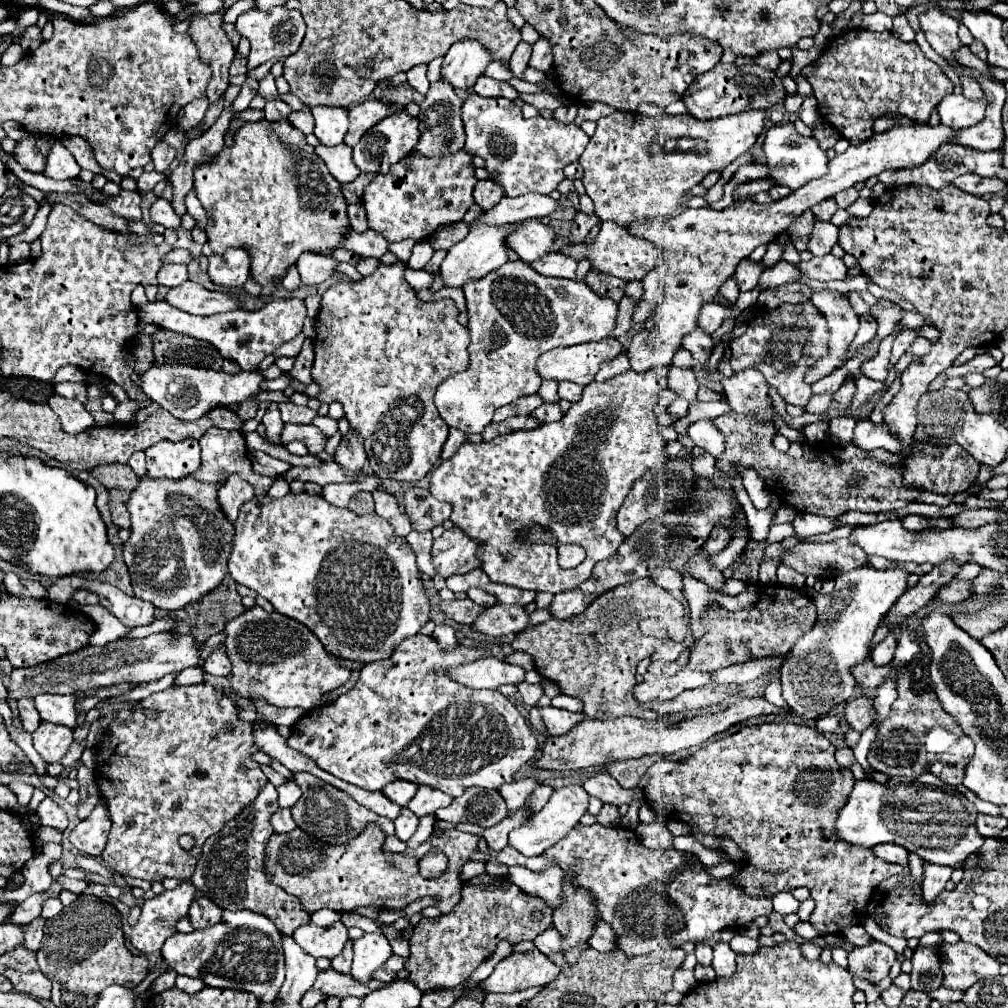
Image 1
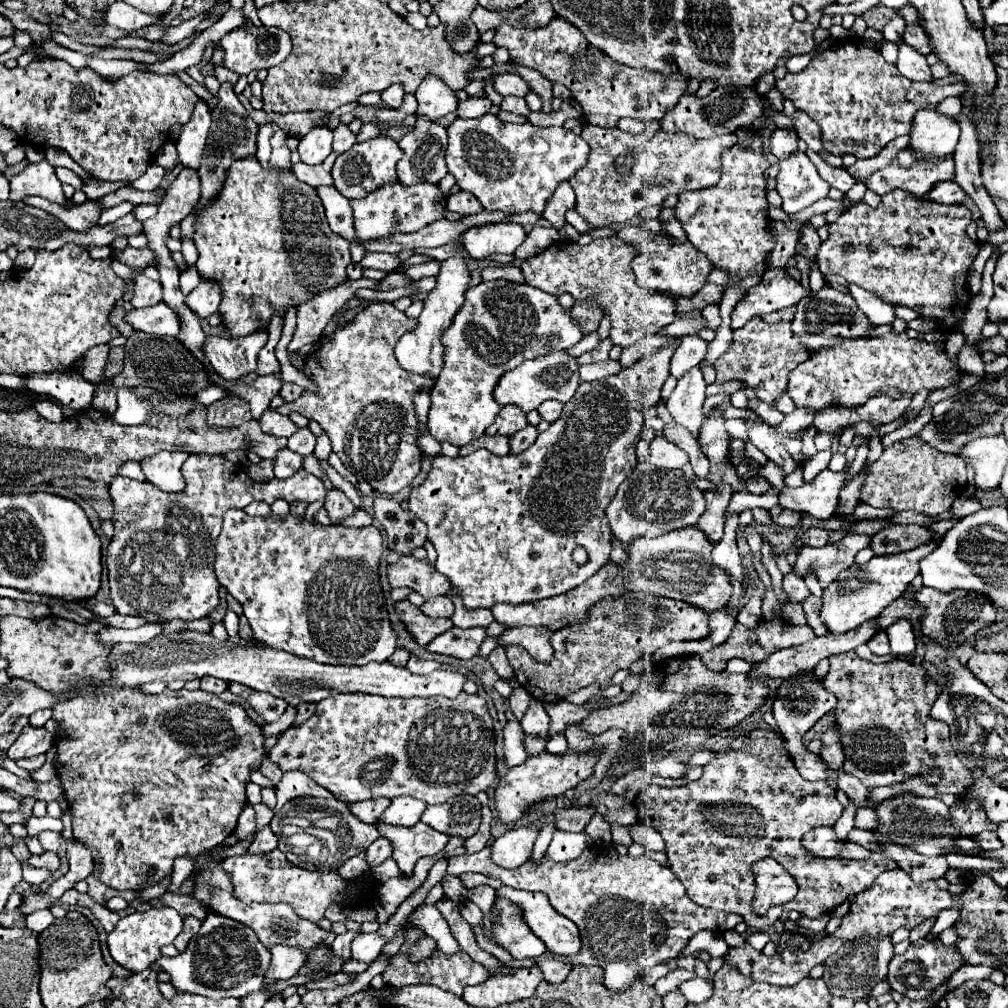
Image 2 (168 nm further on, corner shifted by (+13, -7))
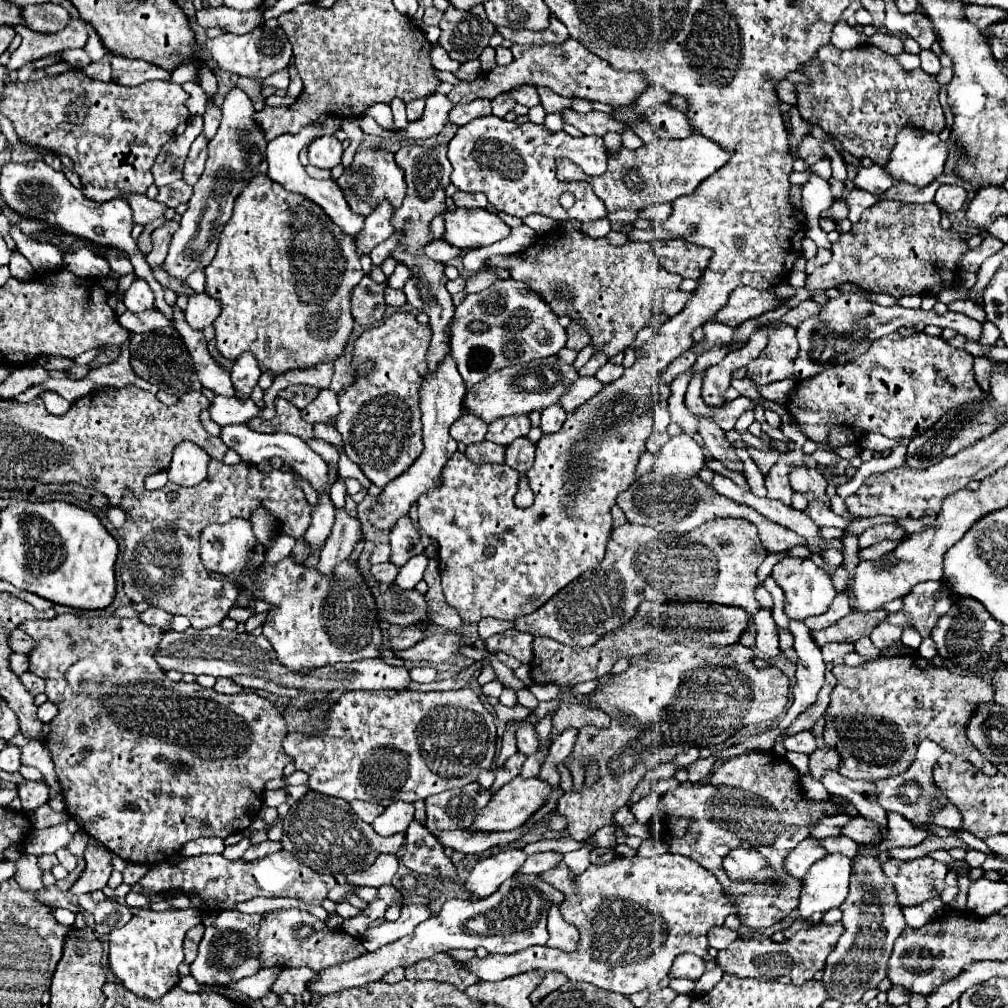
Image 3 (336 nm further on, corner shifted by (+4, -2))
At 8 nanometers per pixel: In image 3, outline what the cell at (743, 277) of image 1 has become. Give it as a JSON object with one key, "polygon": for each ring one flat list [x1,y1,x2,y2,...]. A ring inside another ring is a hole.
{"polygon":[[677,290,677,292,667,294,665,298,661,298,661,306,657,306,655,318,659,318,661,314,665,314,669,318,679,314,685,308,685,304,691,300,691,296,693,296,693,292,687,292,687,290]]}

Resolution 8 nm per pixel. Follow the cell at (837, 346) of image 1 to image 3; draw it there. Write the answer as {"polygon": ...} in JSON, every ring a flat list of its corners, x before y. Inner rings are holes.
{"polygon":[[894,332,873,342,865,356,857,358,855,362,829,366,825,372,801,380,791,396,791,402,787,402,787,410,801,424,809,440,841,446,855,444,867,432,877,432,893,440,903,436,913,438,929,430,929,426,933,426,937,418,945,414,945,410,977,398,985,398,985,392,975,380,973,356,967,350,953,348,939,336,927,336,923,332,909,337]]}

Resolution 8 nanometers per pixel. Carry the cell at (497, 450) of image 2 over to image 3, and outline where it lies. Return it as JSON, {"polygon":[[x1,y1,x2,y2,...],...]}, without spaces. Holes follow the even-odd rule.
{"polygon":[[477,442,477,444,469,444,467,446,467,458,471,462,495,462,495,464,503,464,505,462,505,446,497,446,493,442]]}

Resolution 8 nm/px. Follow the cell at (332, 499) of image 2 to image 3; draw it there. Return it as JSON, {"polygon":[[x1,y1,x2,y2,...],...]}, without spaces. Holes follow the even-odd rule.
{"polygon":[[339,508,335,514,333,530,323,544,319,566,325,570,333,570,337,562,345,560,353,552,359,538,361,538,361,520,357,516,351,516,345,508]]}

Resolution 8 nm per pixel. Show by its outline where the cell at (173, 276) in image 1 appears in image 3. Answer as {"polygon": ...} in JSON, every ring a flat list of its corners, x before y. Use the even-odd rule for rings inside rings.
{"polygon":[[137,278,131,288,125,292,125,306,133,312,143,312,155,306,155,294,143,278]]}

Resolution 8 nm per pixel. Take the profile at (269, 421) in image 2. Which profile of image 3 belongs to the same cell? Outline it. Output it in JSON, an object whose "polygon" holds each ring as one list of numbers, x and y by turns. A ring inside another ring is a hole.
{"polygon":[[275,398,275,416,271,420,261,420,261,418,253,418,249,420,249,426,257,432,287,432,287,434,295,434,301,440,309,440,313,438,313,426,307,424,301,418,301,412,297,406,293,406,291,402,283,400,283,398]]}

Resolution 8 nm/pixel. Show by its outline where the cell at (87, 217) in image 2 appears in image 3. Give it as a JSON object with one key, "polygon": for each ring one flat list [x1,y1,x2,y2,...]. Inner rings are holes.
{"polygon":[[123,194,123,198,135,210,135,224,141,224,141,226,149,224,155,218,161,218,167,210,165,204,157,200,149,200,145,194]]}

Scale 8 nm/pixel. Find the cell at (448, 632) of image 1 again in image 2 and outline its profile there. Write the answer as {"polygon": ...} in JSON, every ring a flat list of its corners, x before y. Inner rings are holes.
{"polygon":[[410,657,408,663,406,663,406,669,408,669,410,673,414,673,414,675,432,673,432,671,438,669,438,667,440,667,440,663,436,663,436,661,422,661,422,659,418,659,418,657]]}

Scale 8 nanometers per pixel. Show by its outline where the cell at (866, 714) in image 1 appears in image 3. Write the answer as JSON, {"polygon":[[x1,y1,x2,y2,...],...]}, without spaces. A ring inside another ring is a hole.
{"polygon":[[823,746,823,748,817,748,811,756,809,756,809,774,817,780,821,780,821,776,827,772,827,770,839,770,841,766,841,756,835,748,829,748,829,746]]}

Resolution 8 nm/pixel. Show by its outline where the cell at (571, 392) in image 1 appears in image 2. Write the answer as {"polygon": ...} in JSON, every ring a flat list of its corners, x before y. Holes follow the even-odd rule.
{"polygon":[[544,401,540,407,538,407,538,413,544,421,548,423,554,423,558,417,560,417,560,411,562,411,562,403,560,401]]}

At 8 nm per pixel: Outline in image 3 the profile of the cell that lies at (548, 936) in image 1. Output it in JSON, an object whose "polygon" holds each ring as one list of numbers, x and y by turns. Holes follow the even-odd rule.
{"polygon":[[523,874,505,880,497,892,479,902,447,900,443,908,425,922,421,922,413,930,413,934,399,938,397,942,391,942,389,946,383,946,377,952,365,952,361,958,343,962,341,966,333,966,329,970,321,970,319,978,309,984,309,990,319,994,333,994,345,988,365,986,369,982,381,980,389,970,397,966,407,968,417,964,419,960,427,960,439,952,449,952,455,948,475,950,483,946,487,952,493,954,513,954,533,944,545,944,547,942,545,916,549,906,555,902,557,892,559,890,543,882,537,874]]}

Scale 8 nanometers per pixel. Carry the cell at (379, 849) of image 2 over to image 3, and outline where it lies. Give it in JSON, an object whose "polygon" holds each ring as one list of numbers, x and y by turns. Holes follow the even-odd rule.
{"polygon":[[379,854,377,860,363,872,353,872,347,876,347,882,353,886,383,886,391,884,395,872,399,868,399,860,395,854]]}

